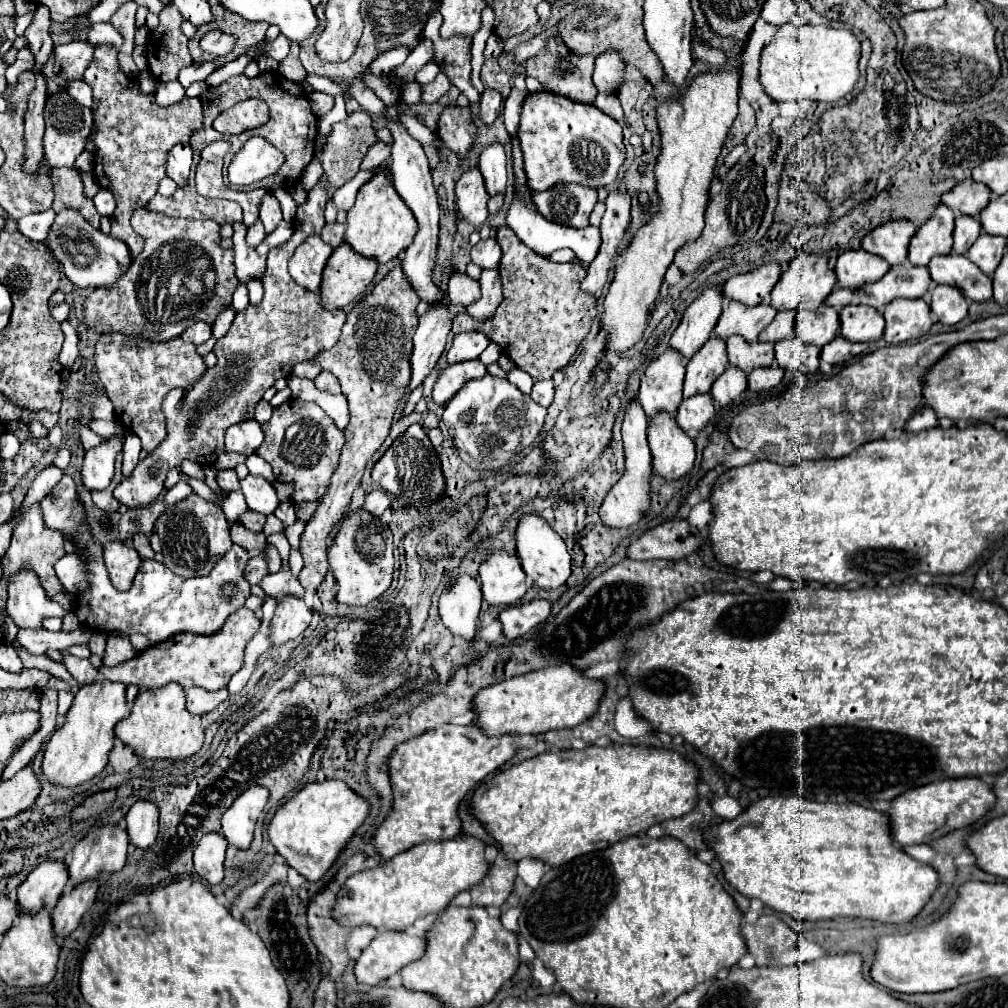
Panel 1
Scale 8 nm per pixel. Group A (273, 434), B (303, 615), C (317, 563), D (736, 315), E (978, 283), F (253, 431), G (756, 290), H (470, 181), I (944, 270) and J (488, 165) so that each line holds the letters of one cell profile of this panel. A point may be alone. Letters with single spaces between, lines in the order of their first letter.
A
B
C
D
E I
F
G
H
J

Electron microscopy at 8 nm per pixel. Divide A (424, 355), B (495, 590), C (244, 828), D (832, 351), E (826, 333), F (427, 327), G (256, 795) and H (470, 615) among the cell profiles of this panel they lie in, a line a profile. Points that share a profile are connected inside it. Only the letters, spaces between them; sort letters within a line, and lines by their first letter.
A F
B
C G
D
E
H

